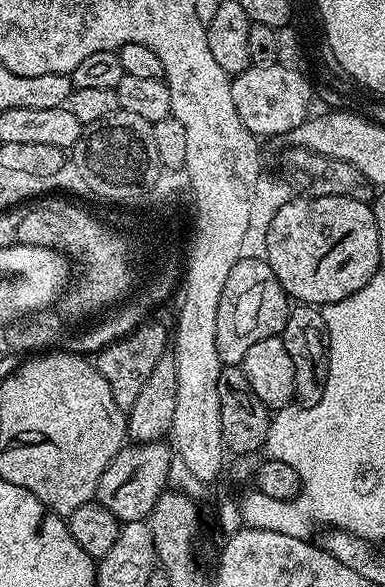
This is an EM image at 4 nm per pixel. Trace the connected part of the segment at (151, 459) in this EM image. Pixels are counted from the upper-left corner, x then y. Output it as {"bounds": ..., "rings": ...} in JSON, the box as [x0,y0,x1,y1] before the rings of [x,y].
{"bounds":[95,441,172,524],"rings":[[[163,441],[124,446],[119,455],[113,457],[105,473],[101,473],[101,481],[97,481],[95,499],[105,509],[109,509],[109,513],[113,513],[113,517],[117,517],[120,524],[146,520],[155,502],[168,490],[167,478],[172,458],[172,448]]]}

